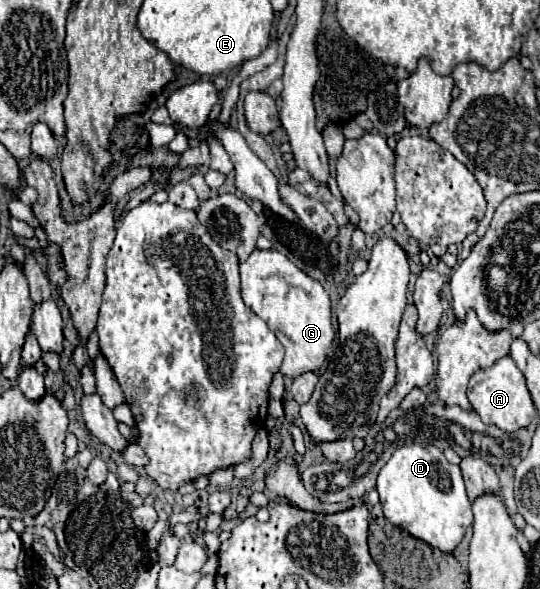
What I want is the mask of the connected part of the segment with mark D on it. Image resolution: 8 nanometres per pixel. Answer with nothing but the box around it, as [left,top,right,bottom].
[376,444,472,552]

